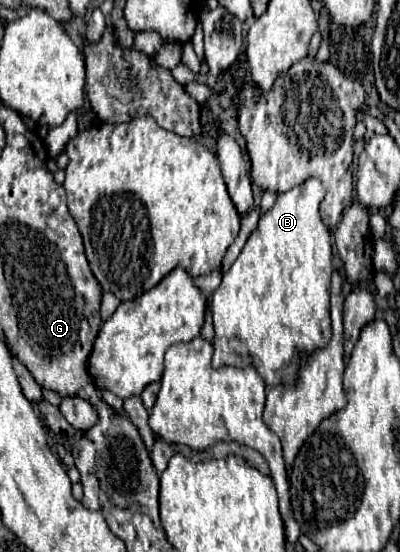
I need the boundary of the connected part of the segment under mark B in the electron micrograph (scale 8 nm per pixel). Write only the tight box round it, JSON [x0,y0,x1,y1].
[212,178,332,386]

